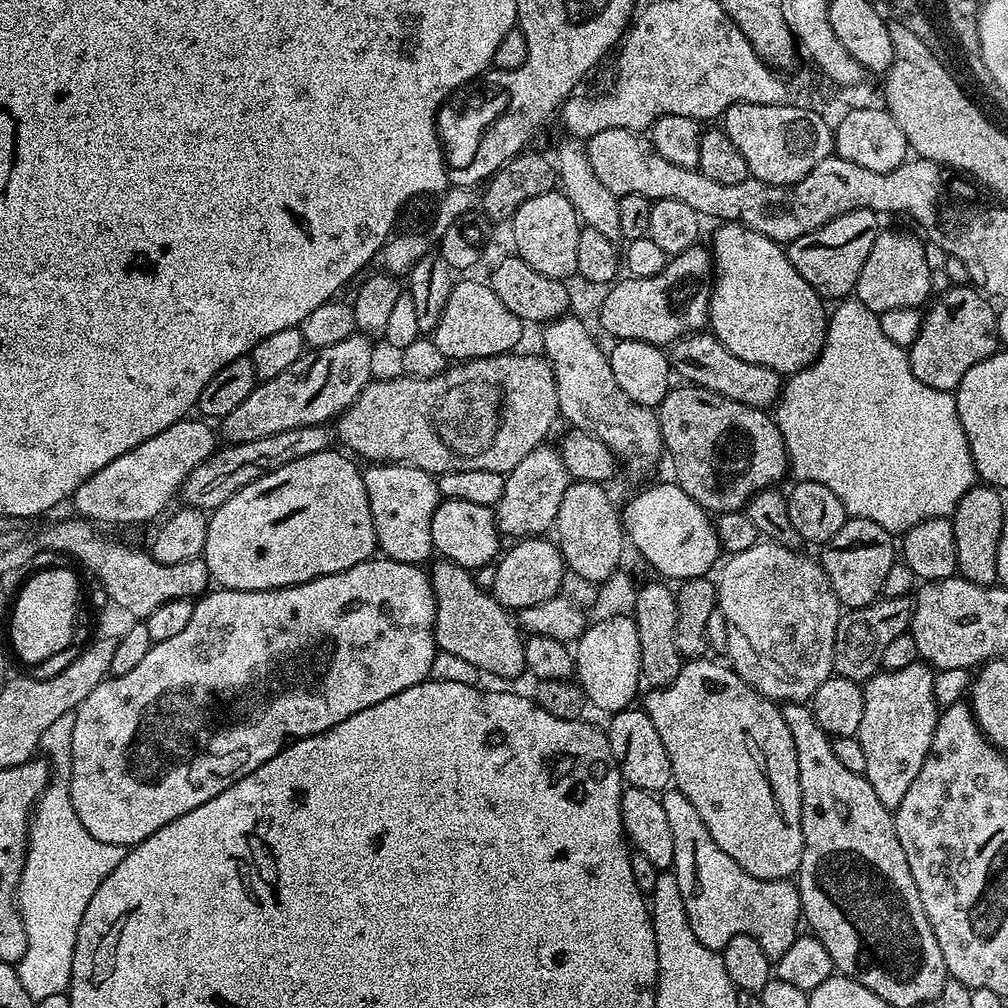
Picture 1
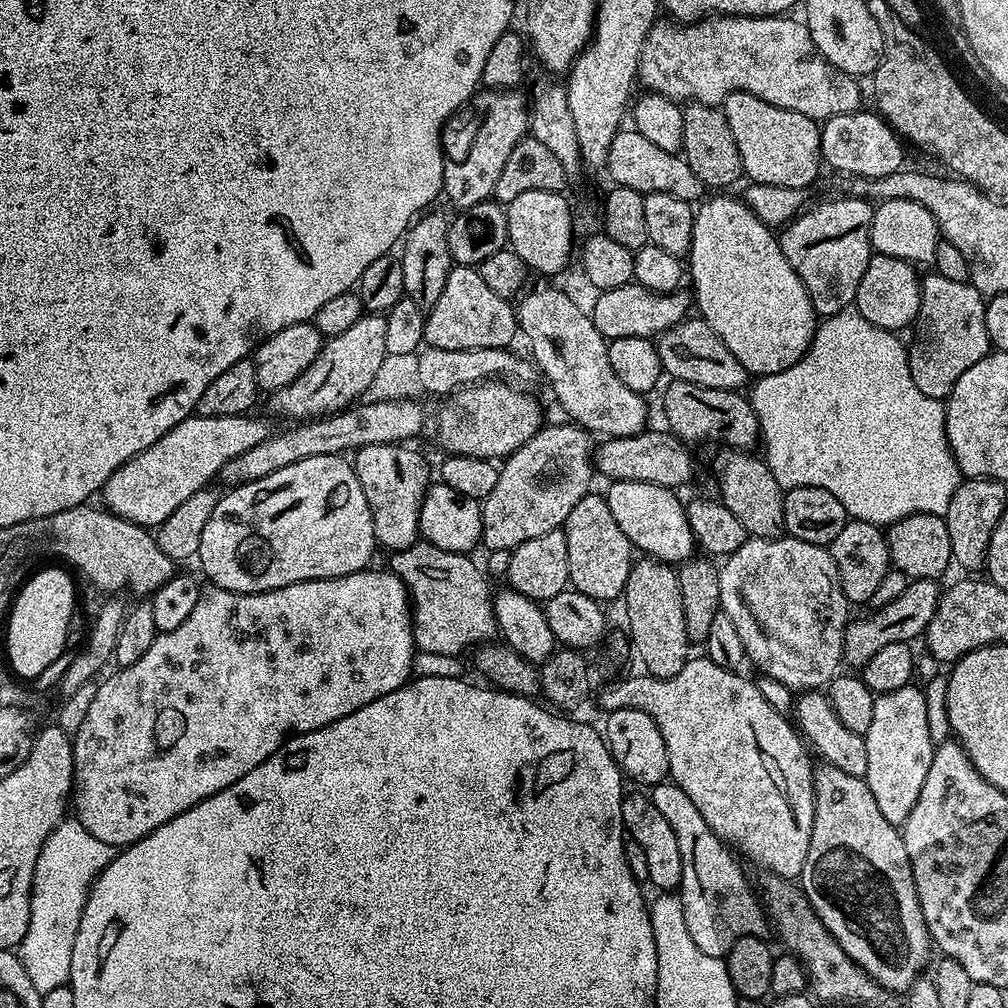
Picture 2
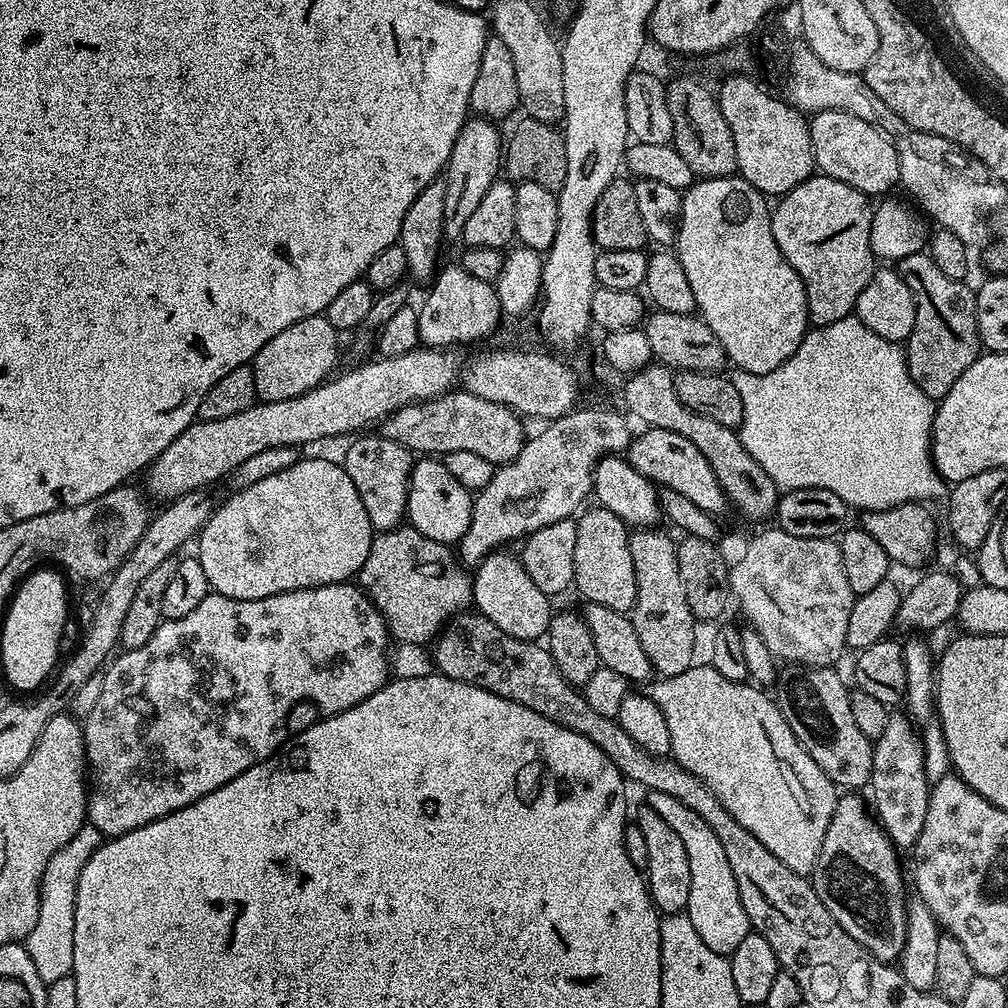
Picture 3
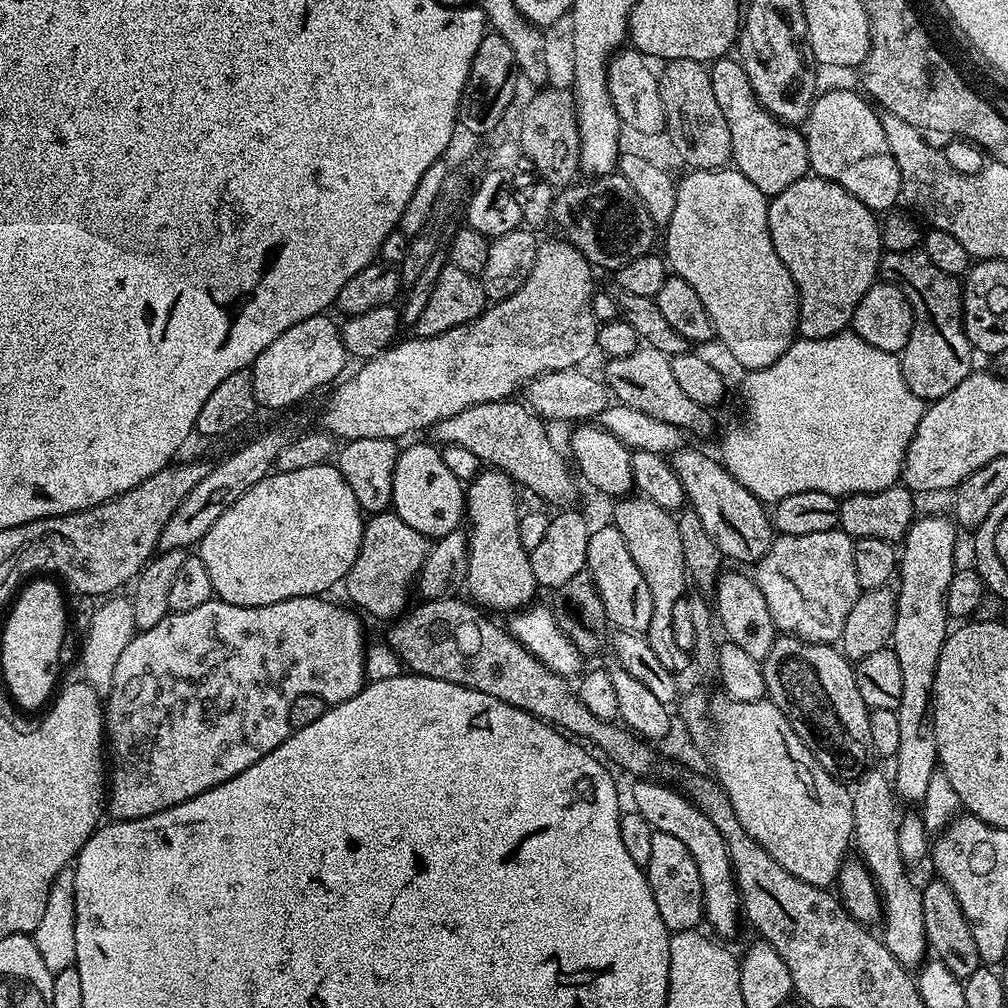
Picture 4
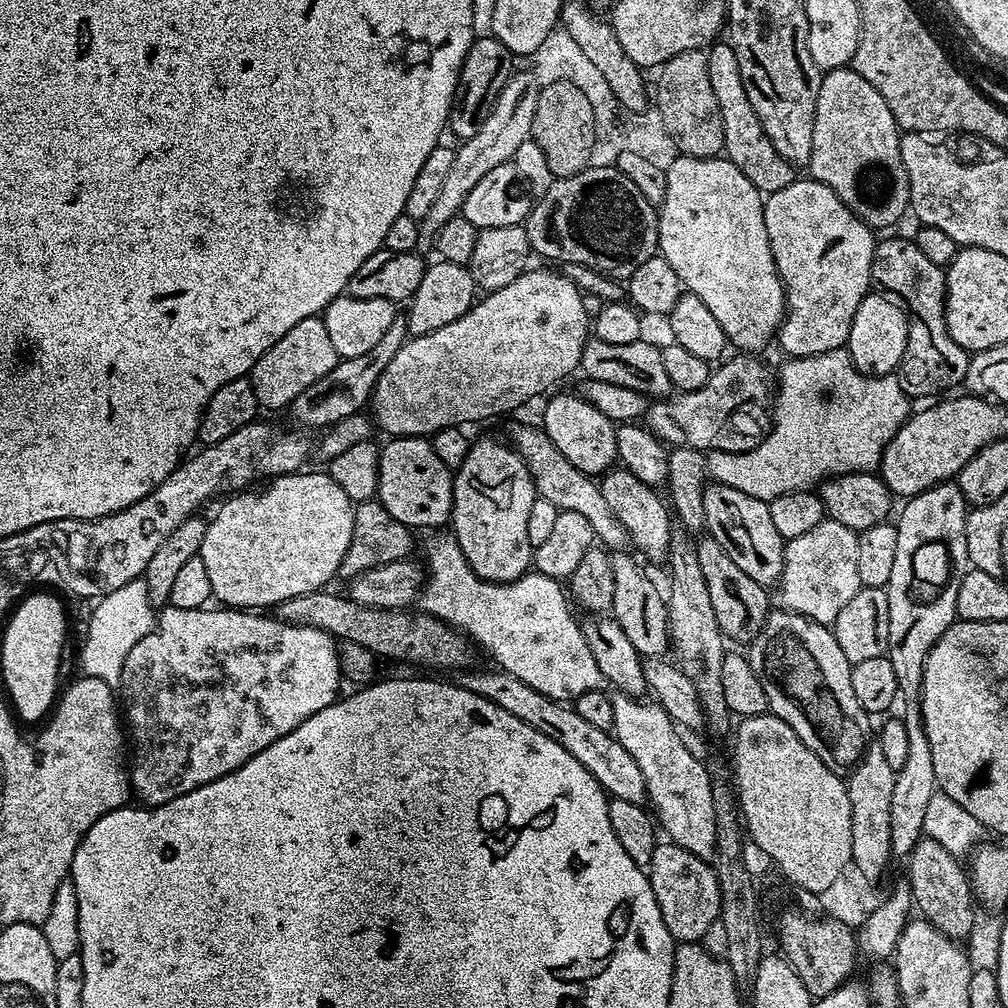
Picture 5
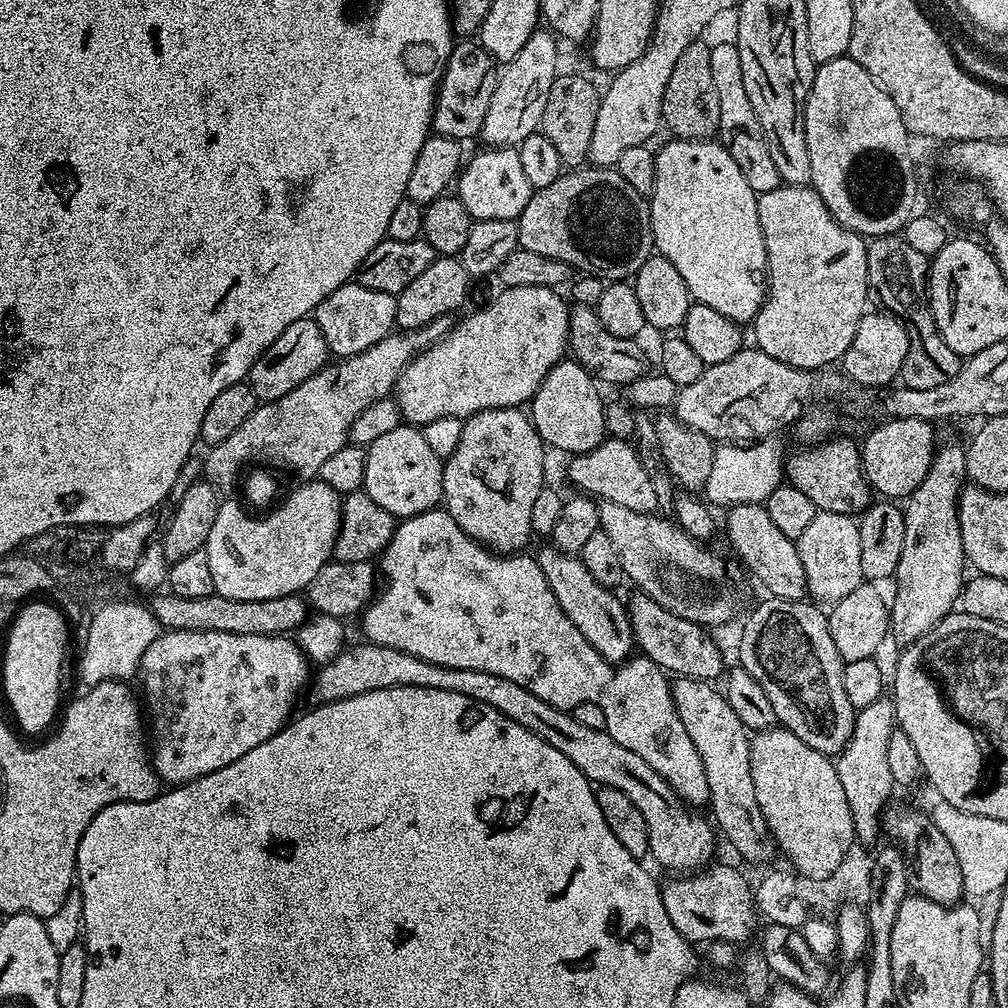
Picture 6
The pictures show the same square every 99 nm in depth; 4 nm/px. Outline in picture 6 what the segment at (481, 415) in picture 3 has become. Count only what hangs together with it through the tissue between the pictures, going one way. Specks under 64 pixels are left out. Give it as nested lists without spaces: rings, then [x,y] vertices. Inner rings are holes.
[[[600,500],[599,505],[600,531],[614,542],[625,577],[633,580],[643,595],[670,610],[670,614],[701,626],[724,624],[735,614],[736,588],[732,576],[723,558],[715,556],[707,543],[695,540],[663,515],[630,510],[630,506],[609,500]]]

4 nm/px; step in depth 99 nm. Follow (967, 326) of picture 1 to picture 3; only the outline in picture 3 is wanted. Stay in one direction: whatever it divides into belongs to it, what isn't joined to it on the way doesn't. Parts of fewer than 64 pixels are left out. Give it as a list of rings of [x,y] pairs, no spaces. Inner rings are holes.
[[[927,251],[911,254],[898,261],[902,282],[910,286],[914,294],[916,313],[914,330],[906,341],[908,373],[914,378],[914,386],[922,390],[934,402],[950,394],[950,386],[962,378],[966,366],[970,366],[981,355],[982,345],[976,321],[976,293],[962,280],[949,278],[934,266],[934,258]]]

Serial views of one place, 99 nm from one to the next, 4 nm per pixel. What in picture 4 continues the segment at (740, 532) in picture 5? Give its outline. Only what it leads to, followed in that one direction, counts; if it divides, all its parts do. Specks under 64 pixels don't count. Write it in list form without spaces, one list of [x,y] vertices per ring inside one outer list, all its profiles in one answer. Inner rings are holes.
[[[681,446],[671,453],[670,463],[676,477],[682,482],[687,503],[696,512],[706,528],[706,533],[730,561],[741,560],[755,565],[768,553],[774,539],[774,524],[767,507],[742,482],[738,482],[724,469],[715,455],[707,456],[696,448]]]

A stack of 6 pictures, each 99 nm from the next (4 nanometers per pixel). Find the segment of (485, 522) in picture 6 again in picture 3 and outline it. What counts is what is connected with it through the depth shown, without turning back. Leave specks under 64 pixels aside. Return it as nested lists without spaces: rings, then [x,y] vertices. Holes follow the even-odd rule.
[[[508,550],[489,552],[475,565],[472,576],[472,604],[480,615],[490,618],[498,630],[506,630],[519,640],[539,641],[545,635],[554,615],[553,601],[530,579],[522,562]]]

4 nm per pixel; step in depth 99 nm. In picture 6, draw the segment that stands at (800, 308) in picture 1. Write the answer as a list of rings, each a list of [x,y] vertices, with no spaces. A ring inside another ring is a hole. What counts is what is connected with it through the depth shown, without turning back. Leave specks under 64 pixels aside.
[[[679,138],[669,139],[669,144],[664,144],[656,152],[656,177],[654,178],[654,190],[650,197],[650,218],[652,219],[652,242],[655,251],[659,255],[666,257],[674,270],[682,274],[682,282],[686,282],[688,295],[697,304],[710,306],[710,310],[718,310],[726,318],[730,318],[736,324],[747,325],[756,319],[758,310],[764,305],[766,295],[766,273],[768,270],[768,259],[766,258],[766,242],[762,238],[762,226],[758,222],[758,195],[754,190],[750,190],[750,182],[746,182],[746,177],[742,175],[742,170],[734,163],[734,158],[724,148],[723,144],[715,139],[711,140],[682,140]]]

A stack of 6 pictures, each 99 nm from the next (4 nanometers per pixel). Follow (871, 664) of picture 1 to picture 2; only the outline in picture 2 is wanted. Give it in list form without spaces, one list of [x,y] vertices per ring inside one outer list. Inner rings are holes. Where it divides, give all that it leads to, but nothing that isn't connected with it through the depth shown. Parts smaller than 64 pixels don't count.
[[[909,579],[906,590],[902,590],[894,602],[869,611],[869,616],[864,616],[861,620],[853,619],[844,632],[843,663],[853,664],[856,667],[853,669],[860,670],[866,662],[870,662],[870,658],[874,658],[874,654],[878,654],[878,650],[890,646],[890,642],[897,640],[906,644],[915,641],[915,636],[923,637],[940,605],[940,586],[935,580]]]

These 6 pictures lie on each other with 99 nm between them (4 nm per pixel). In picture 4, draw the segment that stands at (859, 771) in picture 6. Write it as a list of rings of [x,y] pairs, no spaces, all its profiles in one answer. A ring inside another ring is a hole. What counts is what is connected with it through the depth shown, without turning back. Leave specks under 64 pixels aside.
[[[864,771],[850,788],[854,810],[854,852],[856,850],[860,863],[867,866],[876,889],[880,891],[884,924],[882,939],[886,950],[890,950],[890,954],[894,954],[905,968],[912,970],[925,963],[929,951],[926,918],[922,918],[922,891],[912,885],[908,877],[909,865],[902,862],[902,853],[898,851],[898,800],[894,795],[893,781],[889,777],[887,780],[880,772],[872,771]]]

